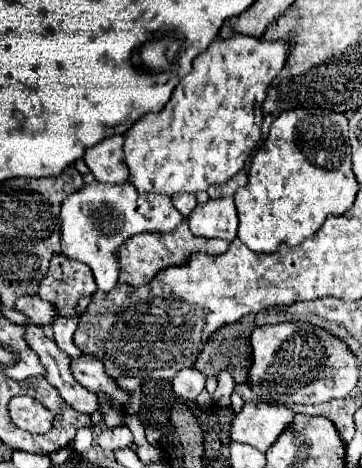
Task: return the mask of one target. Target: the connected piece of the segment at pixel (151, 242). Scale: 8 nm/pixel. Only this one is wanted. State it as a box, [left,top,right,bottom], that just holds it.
[119,223,231,285]

